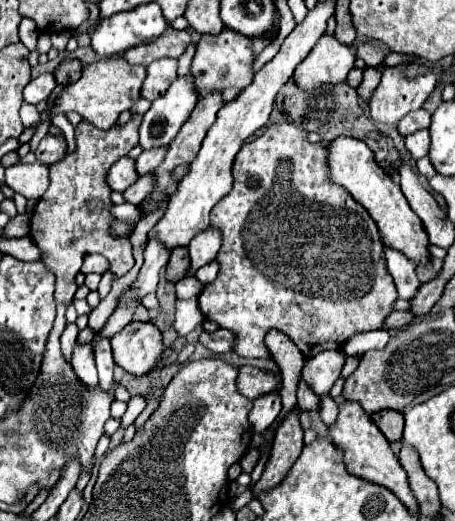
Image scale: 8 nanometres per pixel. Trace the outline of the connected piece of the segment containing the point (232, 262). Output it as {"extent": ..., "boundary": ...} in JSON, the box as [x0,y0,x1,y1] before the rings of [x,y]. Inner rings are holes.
{"extent":[199,121,397,359],"boundary":[[[289,121],[267,125],[257,139],[253,139],[251,143],[245,143],[241,147],[241,151],[237,153],[235,165],[233,165],[233,179],[235,179],[233,189],[211,211],[211,225],[221,229],[221,233],[223,233],[223,245],[221,245],[221,251],[217,253],[217,261],[219,261],[221,269],[219,269],[217,279],[203,287],[203,291],[199,295],[199,309],[203,311],[203,315],[207,319],[219,323],[221,327],[225,327],[237,335],[235,353],[239,353],[241,357],[269,359],[271,353],[265,347],[263,337],[269,329],[279,329],[285,335],[289,335],[293,339],[293,343],[299,347],[299,351],[303,353],[303,357],[309,359],[309,357],[325,351],[325,349],[341,347],[355,333],[381,329],[383,319],[391,313],[393,303],[397,299],[395,283],[393,283],[393,279],[385,267],[385,247],[383,247],[383,241],[379,237],[379,229],[377,229],[375,221],[371,219],[367,209],[363,209],[343,187],[329,183],[327,167],[325,167],[325,149],[321,145],[309,143],[305,139],[305,135],[307,135],[305,131],[301,131],[299,127],[295,127]]]}

